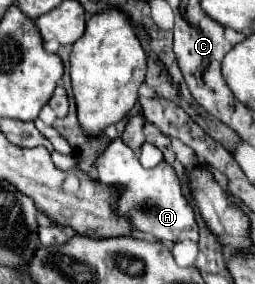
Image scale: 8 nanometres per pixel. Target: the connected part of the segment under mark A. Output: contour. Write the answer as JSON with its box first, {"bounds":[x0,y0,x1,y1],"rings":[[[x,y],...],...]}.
{"bounds":[96,138,198,242],"rings":[[[116,138],[98,156],[96,168],[100,182],[124,186],[118,212],[132,218],[132,224],[136,224],[138,230],[150,232],[152,236],[156,236],[156,240],[172,240],[172,242],[180,242],[186,238],[198,240],[198,224],[194,218],[194,210],[182,196],[176,172],[166,162],[160,162],[156,168],[146,170],[140,164],[138,154],[130,150],[120,138]]]}

